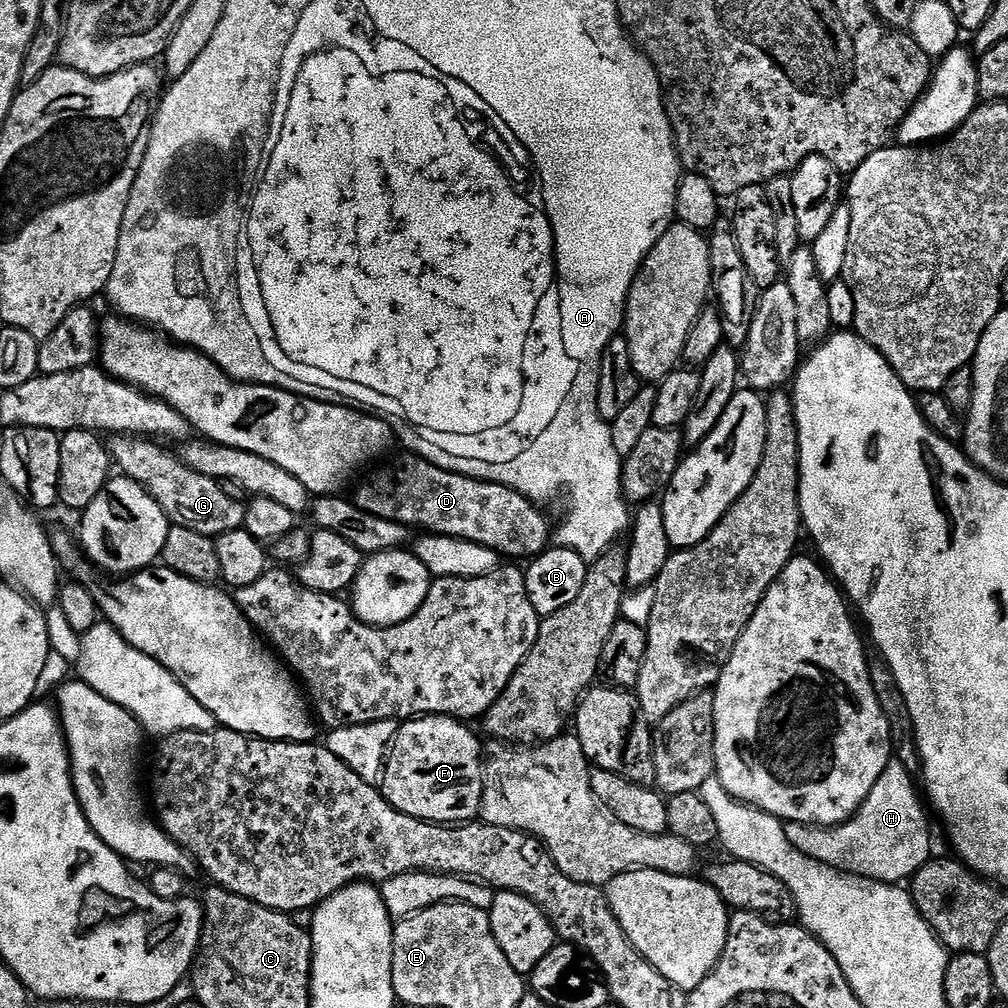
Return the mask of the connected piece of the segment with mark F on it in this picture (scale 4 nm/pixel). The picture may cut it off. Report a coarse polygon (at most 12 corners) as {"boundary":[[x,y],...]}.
{"boundary":[[454,716],[397,727],[384,796],[402,814],[480,814],[482,744]]}

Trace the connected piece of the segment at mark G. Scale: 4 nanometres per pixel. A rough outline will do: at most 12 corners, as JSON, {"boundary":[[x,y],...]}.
{"boundary":[[107,441],[115,467],[172,524],[213,538],[244,527],[246,504],[159,443]]}

